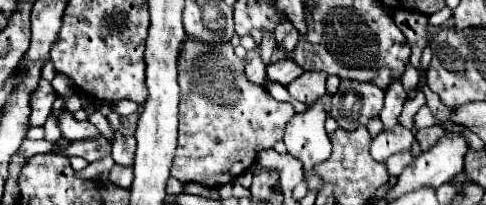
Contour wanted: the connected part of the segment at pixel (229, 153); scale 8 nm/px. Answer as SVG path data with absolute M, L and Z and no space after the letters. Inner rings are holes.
M184 42L180 56L180 134L172 164L172 176L184 184L198 182L218 188L246 172L260 148L272 148L284 138L284 128L296 114L290 102L278 102L266 90L252 84L244 76L244 60L234 54L230 44L208 44L210 54L204 56L204 44ZM230 62L230 64L226 64ZM224 64L232 80L206 80L206 68ZM236 90L240 96L236 96Z

